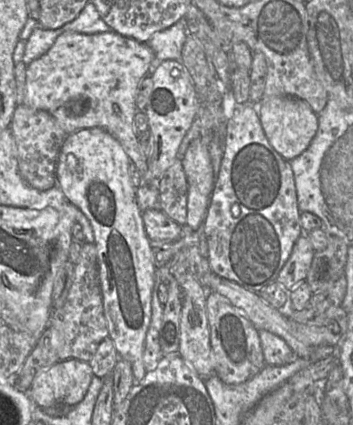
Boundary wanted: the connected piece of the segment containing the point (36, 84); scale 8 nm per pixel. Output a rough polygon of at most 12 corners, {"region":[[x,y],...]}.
{"region":[[115,31],[64,32],[26,67],[23,104],[99,127],[148,170],[136,95],[156,62]]}

